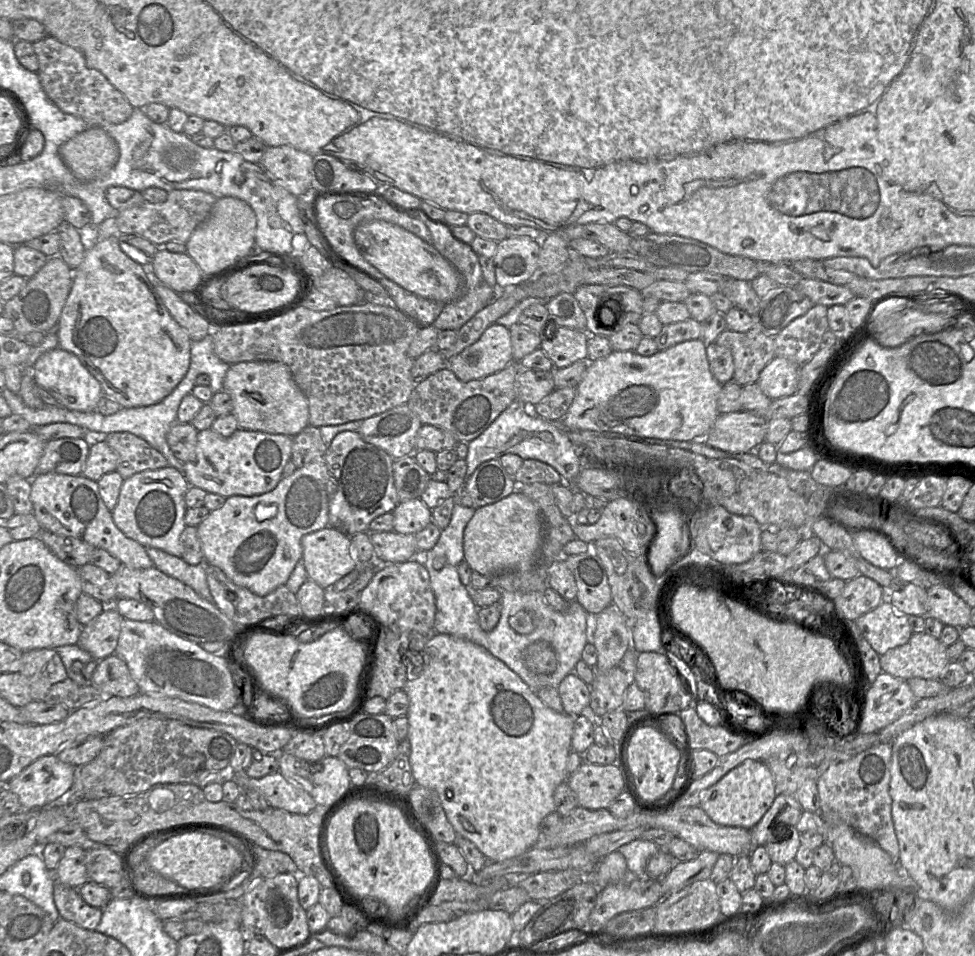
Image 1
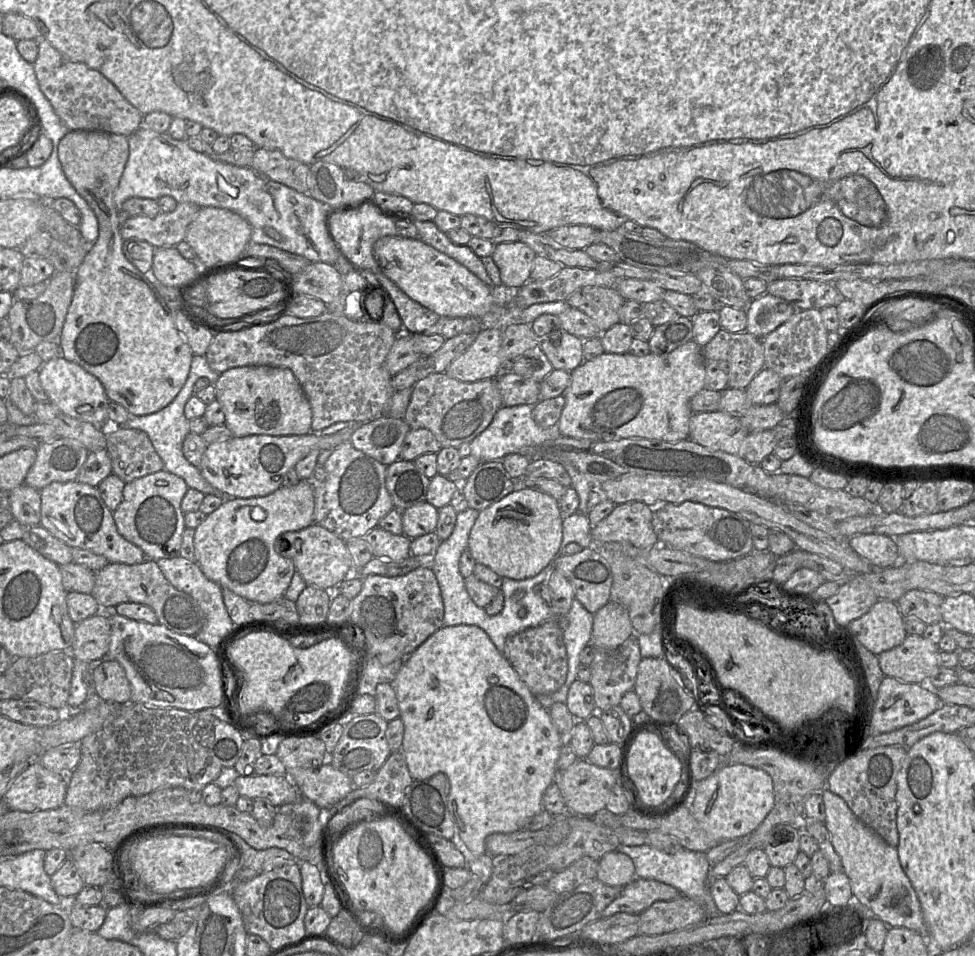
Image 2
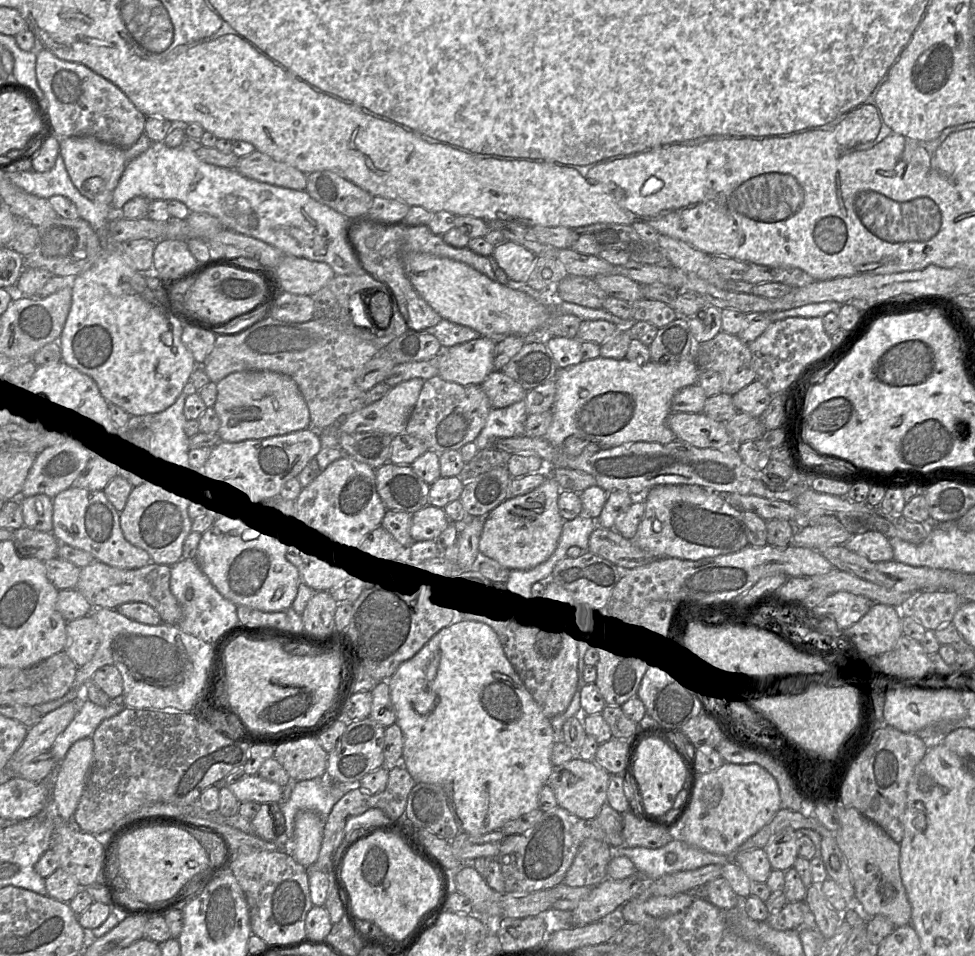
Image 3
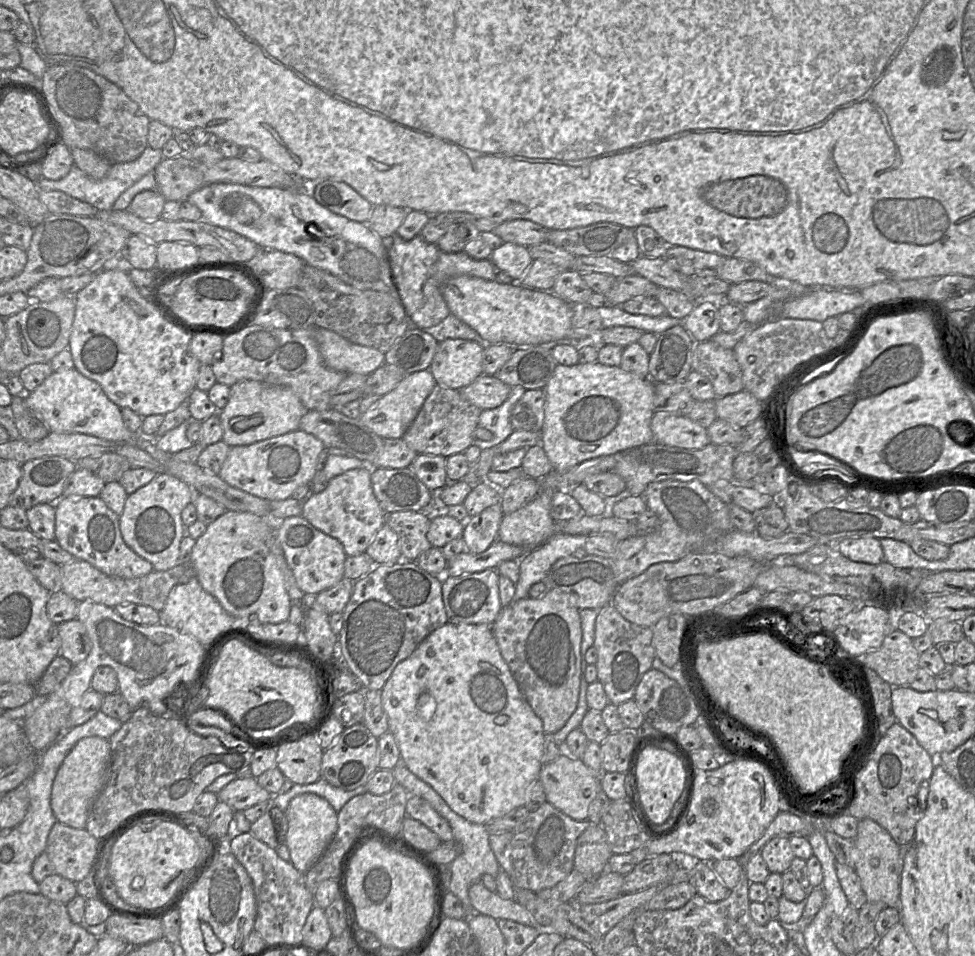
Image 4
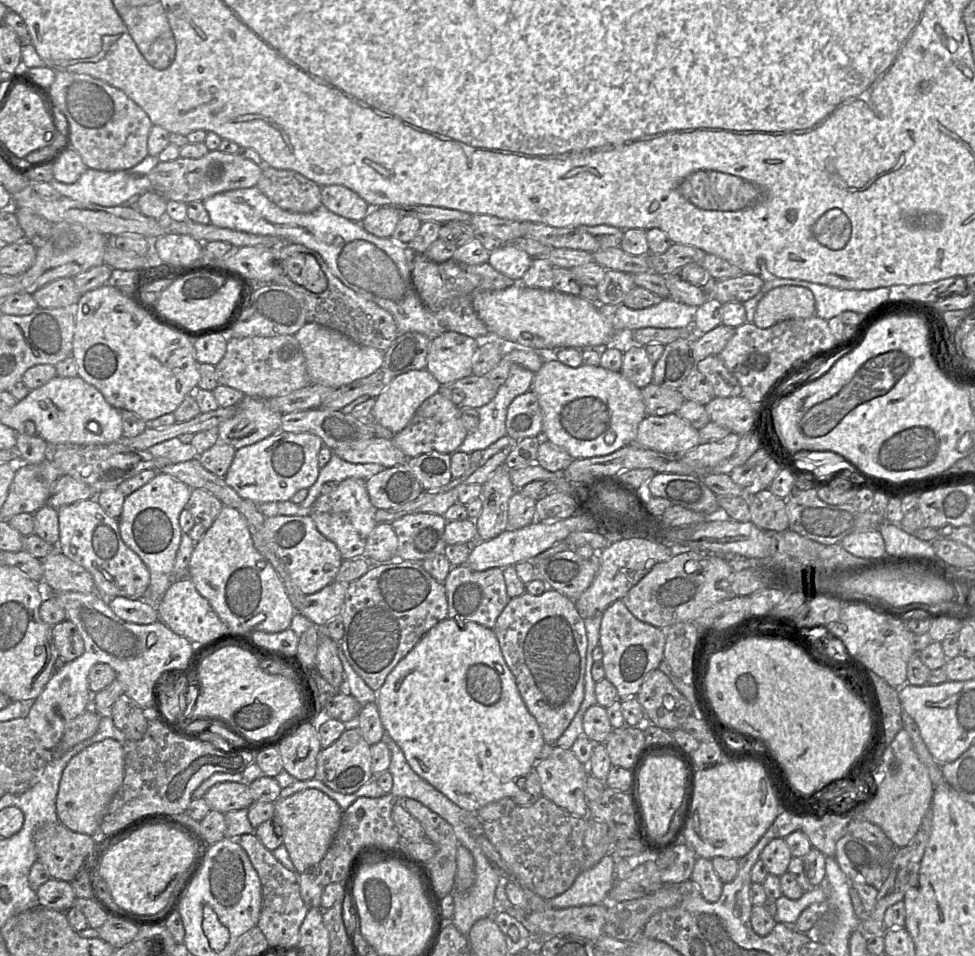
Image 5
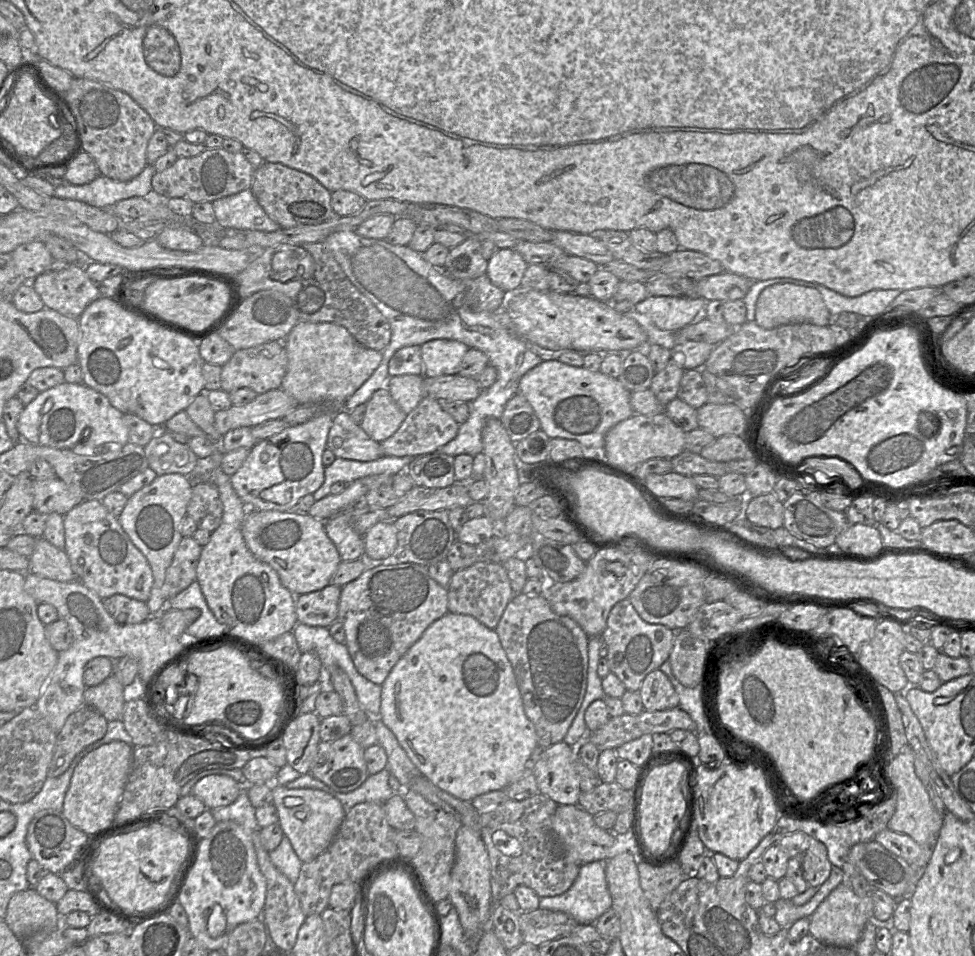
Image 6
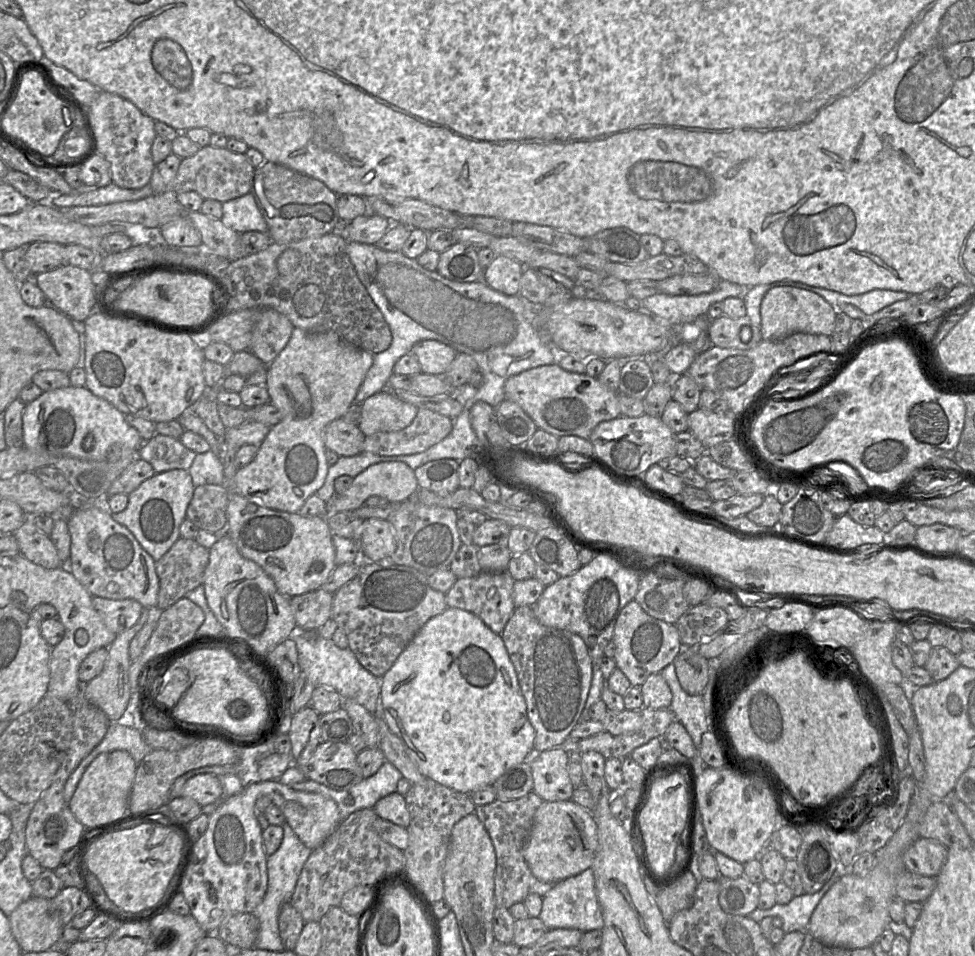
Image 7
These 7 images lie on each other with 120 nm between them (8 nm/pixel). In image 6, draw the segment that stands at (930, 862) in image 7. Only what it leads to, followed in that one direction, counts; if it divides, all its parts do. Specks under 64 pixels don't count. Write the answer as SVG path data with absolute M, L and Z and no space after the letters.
M889 829L878 833L874 841L881 844L891 853L904 859L913 869L921 870L922 873L933 852L933 847L922 846L908 835Z

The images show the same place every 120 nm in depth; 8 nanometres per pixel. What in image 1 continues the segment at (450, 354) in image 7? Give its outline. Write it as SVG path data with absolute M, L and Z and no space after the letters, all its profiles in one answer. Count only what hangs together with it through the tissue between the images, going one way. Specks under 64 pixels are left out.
M492 324L472 345L446 362L446 366L462 382L495 374L513 361L510 331Z

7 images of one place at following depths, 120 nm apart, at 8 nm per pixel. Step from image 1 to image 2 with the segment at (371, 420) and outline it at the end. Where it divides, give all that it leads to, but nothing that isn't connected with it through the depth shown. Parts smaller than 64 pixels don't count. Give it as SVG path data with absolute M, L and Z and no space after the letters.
M382 416L360 424L350 442L356 449L388 466L400 459L402 444L410 429L404 418Z

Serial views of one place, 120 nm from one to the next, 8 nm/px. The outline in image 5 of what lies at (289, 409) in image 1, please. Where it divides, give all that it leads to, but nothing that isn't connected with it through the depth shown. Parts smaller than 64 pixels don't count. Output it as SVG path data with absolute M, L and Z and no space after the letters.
M245 396L237 406L236 414L218 426L219 442L236 450L255 444L280 431L282 416L283 414L267 407L264 400Z

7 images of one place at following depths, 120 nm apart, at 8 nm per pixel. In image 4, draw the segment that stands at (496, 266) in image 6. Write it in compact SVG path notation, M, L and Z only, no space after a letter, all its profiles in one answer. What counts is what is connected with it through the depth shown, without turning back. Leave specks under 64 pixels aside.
M503 242L493 249L490 260L514 280L520 281L533 258L527 247L512 242Z

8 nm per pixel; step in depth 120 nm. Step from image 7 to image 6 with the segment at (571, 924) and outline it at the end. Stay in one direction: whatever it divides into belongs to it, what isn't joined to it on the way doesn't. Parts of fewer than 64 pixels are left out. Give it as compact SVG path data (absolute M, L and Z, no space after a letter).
M606 861L581 865L572 886L561 895L540 898L539 907L564 912L579 924L594 924L612 908L605 866Z

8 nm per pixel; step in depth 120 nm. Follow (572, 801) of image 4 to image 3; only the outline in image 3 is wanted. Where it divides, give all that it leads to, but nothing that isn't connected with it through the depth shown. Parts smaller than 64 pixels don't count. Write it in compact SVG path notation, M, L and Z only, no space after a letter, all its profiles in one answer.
M575 755L571 760L559 766L553 766L547 784L554 792L559 807L579 818L594 819L607 802L610 776L594 761L586 761Z

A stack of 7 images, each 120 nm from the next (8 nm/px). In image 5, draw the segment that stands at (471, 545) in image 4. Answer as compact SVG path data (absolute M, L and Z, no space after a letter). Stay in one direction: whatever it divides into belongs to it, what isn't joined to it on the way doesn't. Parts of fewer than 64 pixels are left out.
M499 466L482 485L482 508L475 519L477 539L490 540L507 529L508 502L517 490L511 482L510 469Z

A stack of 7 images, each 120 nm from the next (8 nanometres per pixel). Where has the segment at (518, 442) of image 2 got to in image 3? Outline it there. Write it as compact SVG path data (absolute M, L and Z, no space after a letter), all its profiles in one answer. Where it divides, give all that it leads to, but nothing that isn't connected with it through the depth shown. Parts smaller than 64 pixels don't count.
M524 399L505 408L492 408L485 426L474 441L478 450L493 447L498 438L524 436L527 417Z

